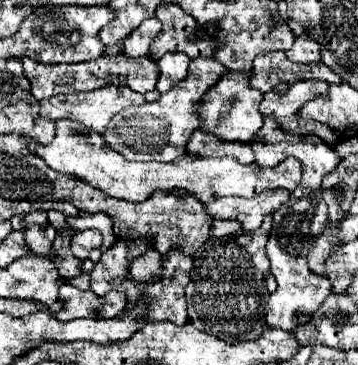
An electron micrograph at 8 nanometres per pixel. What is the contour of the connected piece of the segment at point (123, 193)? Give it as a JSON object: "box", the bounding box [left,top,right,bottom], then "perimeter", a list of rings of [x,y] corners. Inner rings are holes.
{"box":[28,119,302,203],"perimeter":[[[72,119],[56,121],[56,135],[50,145],[32,141],[28,147],[34,155],[42,157],[52,169],[62,171],[66,175],[74,175],[78,179],[86,179],[96,189],[102,189],[108,195],[114,195],[126,201],[142,201],[150,197],[154,191],[170,191],[170,189],[186,189],[194,193],[202,203],[218,199],[218,197],[228,197],[228,195],[254,197],[266,189],[278,189],[278,187],[294,191],[302,175],[300,161],[294,157],[288,157],[286,161],[270,169],[258,167],[256,163],[242,165],[234,157],[208,159],[208,157],[182,155],[180,159],[170,161],[170,163],[126,161],[118,151],[114,151],[112,147],[104,143],[100,133],[88,127],[82,127],[82,123],[72,121]]]}

